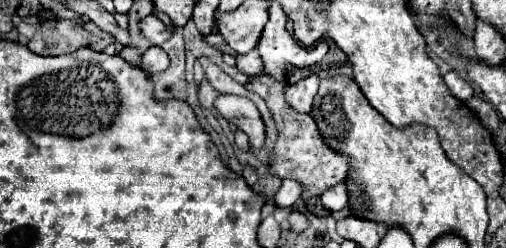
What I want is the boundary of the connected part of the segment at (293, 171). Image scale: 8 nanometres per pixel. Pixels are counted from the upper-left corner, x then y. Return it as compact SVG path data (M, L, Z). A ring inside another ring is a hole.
M262 75L262 77L250 79L246 83L246 89L252 89L266 101L266 105L272 113L272 119L276 123L276 129L278 129L278 139L274 143L274 151L270 153L270 163L268 163L268 171L272 175L276 175L280 179L300 181L300 185L304 185L304 193L302 193L304 201L308 201L312 195L322 195L328 187L346 179L346 175L350 171L348 157L332 151L324 143L324 139L320 137L318 127L310 115L300 115L286 105L284 83L278 83L272 77Z

